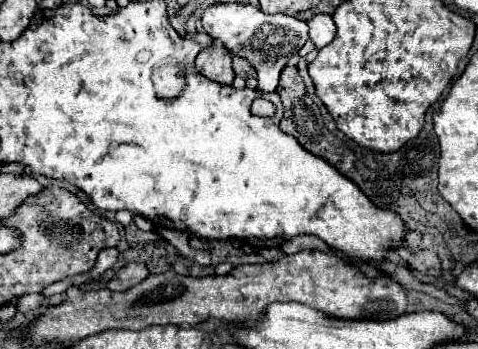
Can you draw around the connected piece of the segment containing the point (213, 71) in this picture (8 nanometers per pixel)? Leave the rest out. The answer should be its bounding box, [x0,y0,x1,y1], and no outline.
[195,45,235,85]

